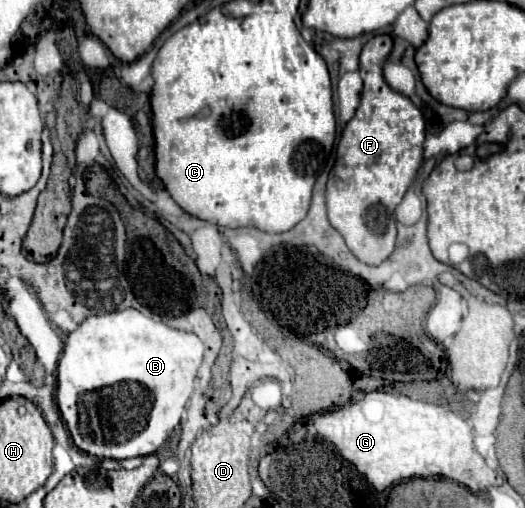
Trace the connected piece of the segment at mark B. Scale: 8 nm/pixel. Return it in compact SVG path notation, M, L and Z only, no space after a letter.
M135 308L87 316L67 336L57 366L57 406L73 444L101 460L153 454L179 426L201 358L203 344L195 334L155 322Z

